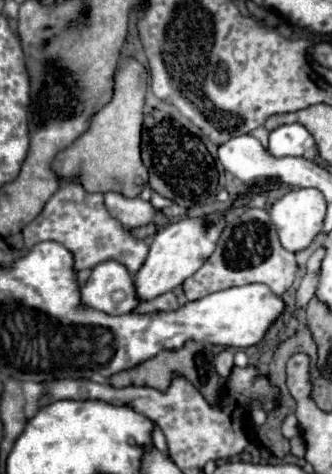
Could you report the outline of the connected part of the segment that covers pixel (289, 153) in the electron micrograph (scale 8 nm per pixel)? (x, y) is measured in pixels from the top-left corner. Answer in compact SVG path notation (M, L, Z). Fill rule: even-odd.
M291 123L291 125L281 125L269 135L269 147L267 151L273 157L305 157L313 159L308 154L308 150L315 145L314 139L301 125L301 123Z

